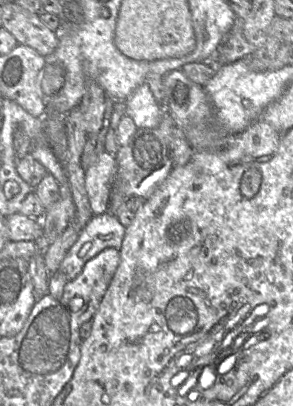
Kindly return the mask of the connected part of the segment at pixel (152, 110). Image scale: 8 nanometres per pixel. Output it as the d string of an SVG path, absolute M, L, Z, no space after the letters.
M147 82L138 87L126 102L126 114L138 129L157 127L164 110L154 98Z

